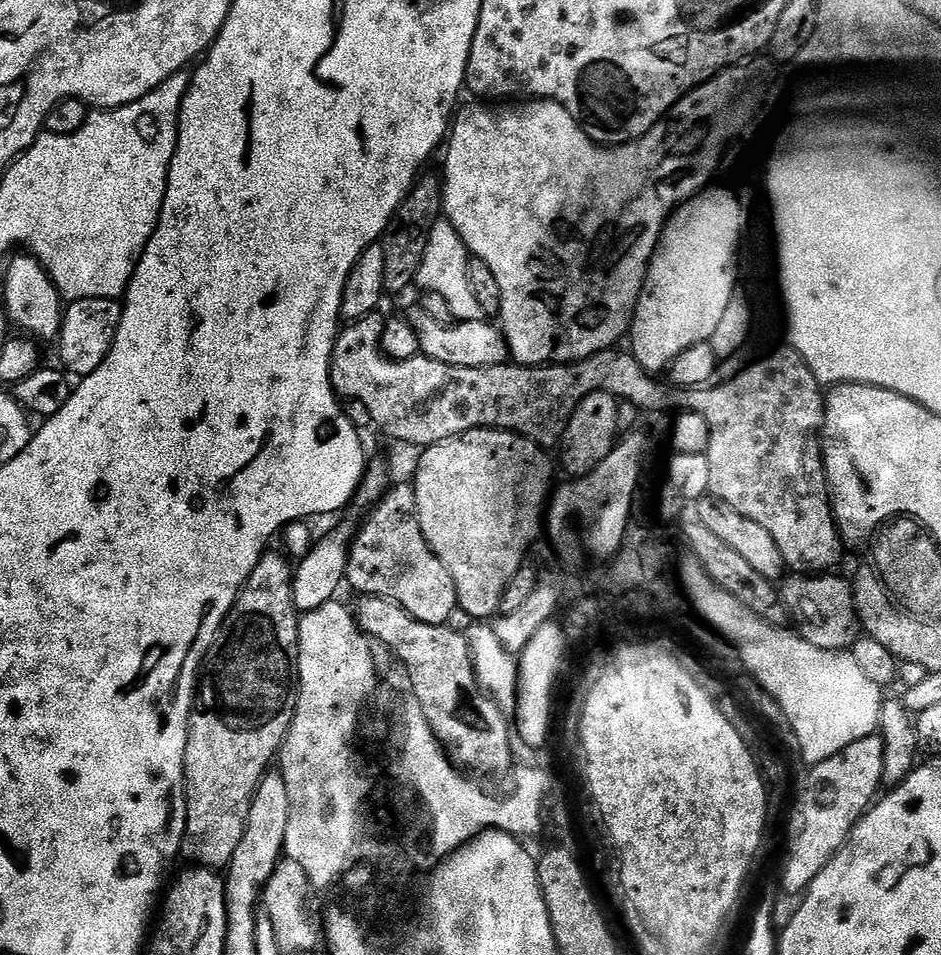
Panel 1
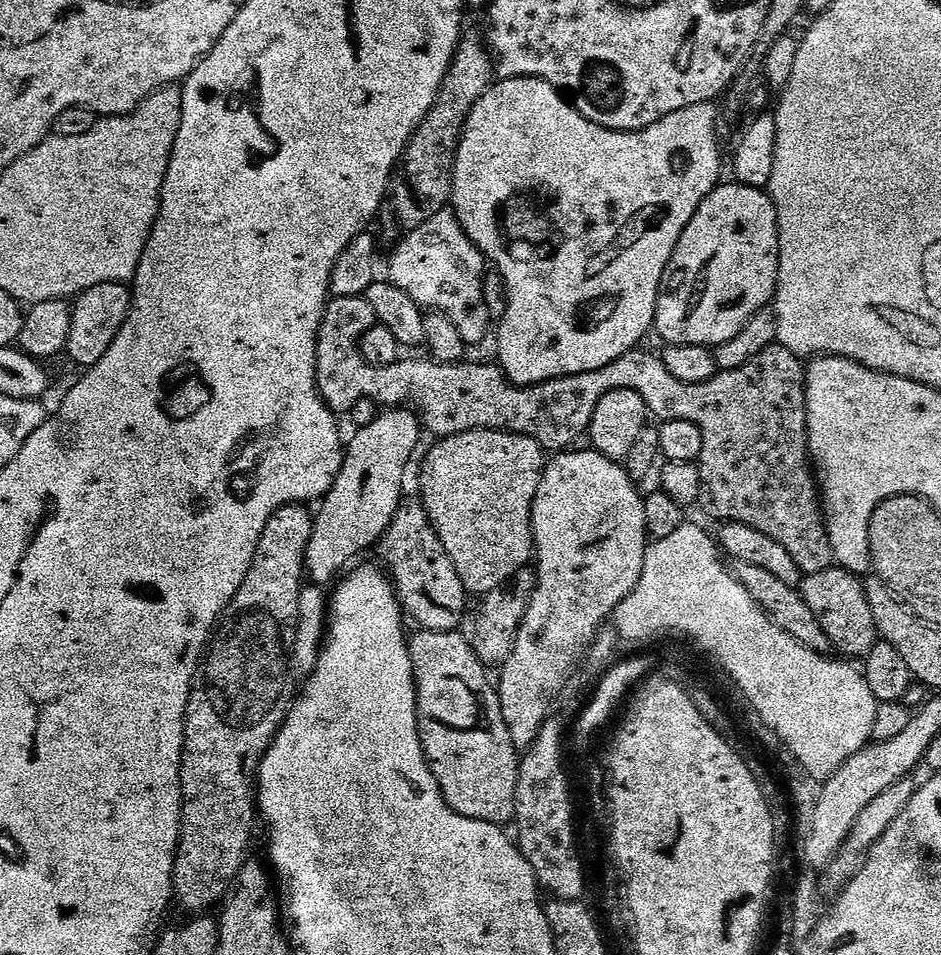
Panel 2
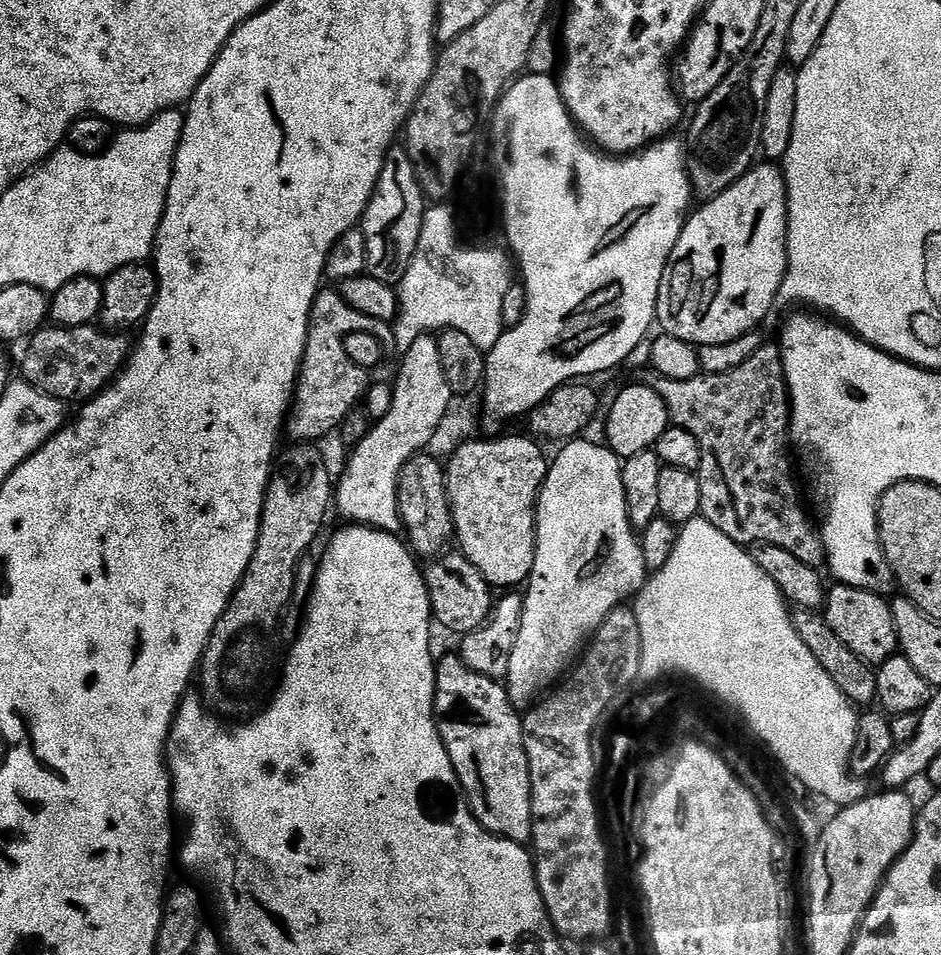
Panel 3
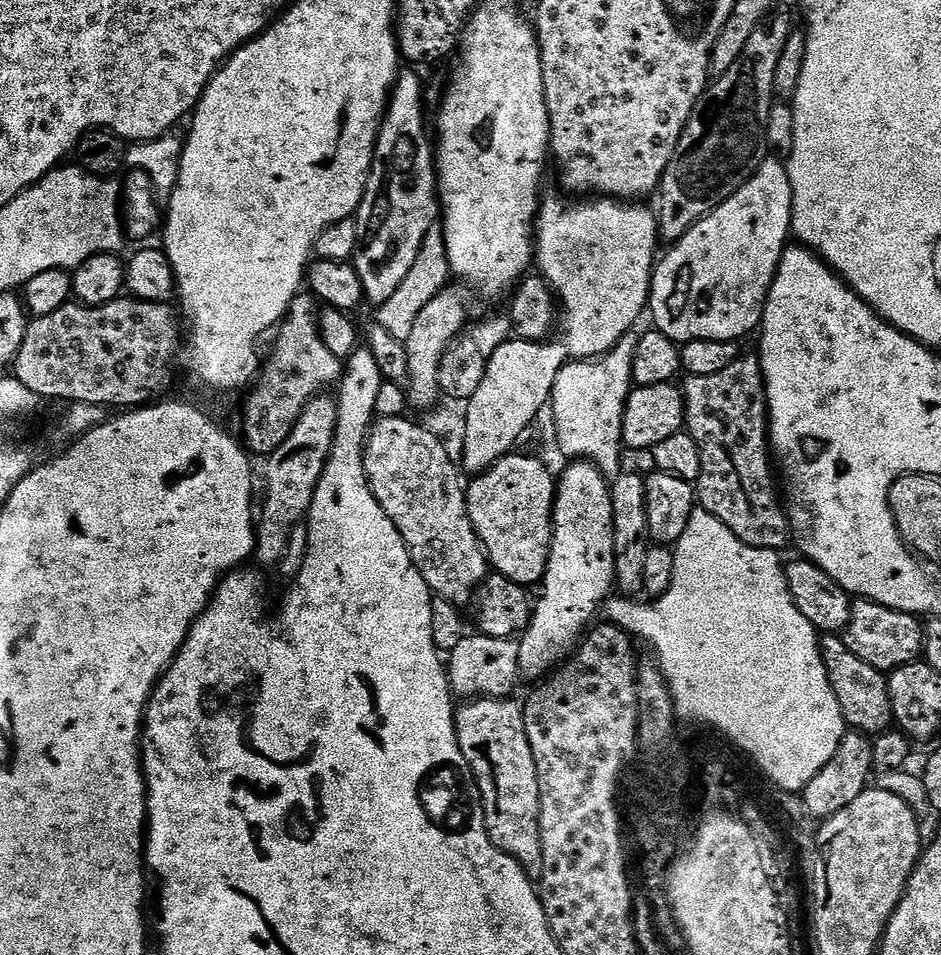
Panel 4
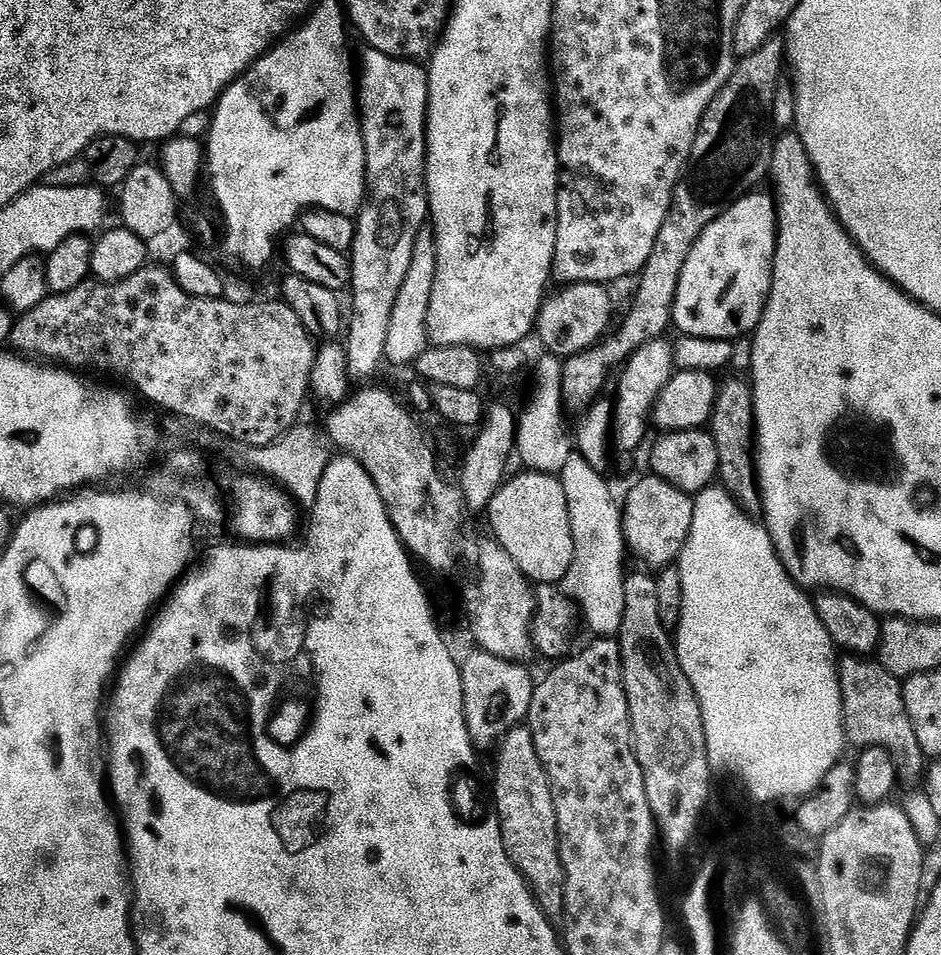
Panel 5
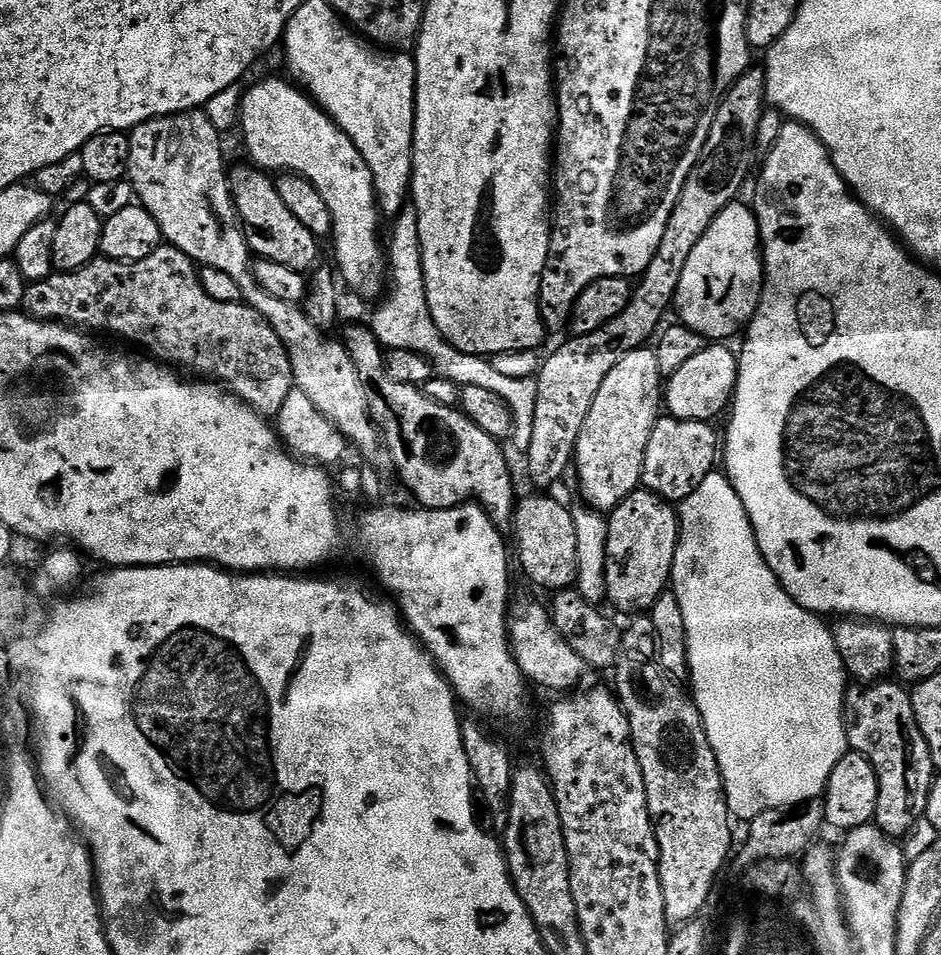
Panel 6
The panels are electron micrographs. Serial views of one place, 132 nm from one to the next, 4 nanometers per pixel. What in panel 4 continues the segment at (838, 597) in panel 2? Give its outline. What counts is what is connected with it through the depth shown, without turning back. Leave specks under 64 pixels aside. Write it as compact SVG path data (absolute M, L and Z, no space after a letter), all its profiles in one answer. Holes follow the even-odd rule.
M856 598L852 601L850 622L845 626L842 638L846 646L862 658L862 662L874 666L879 672L890 674L902 666L917 663L923 657L925 625L922 620L920 624L920 620L919 615Z

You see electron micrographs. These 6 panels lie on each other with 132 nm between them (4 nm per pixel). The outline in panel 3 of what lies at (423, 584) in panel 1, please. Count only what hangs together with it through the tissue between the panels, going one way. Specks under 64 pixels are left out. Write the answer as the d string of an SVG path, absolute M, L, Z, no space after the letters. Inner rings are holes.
M444 554L433 559L429 563L433 564L423 569L424 585L428 588L428 597L432 603L433 621L439 627L441 624L448 632L460 632L459 634L477 632L492 615L493 589L478 574L478 570L469 560L465 560L459 554L448 555Z

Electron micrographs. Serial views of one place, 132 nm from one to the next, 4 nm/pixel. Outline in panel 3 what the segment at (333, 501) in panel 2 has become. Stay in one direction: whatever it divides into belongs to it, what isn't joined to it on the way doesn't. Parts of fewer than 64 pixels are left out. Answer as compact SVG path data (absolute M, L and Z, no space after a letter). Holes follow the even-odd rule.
M425 334L410 346L400 357L400 369L396 372L396 380L392 384L392 401L386 418L375 421L364 435L355 441L356 449L348 456L348 465L344 468L340 480L334 484L334 512L341 516L341 521L352 526L379 528L381 532L395 533L401 527L400 511L396 502L396 486L400 481L400 471L406 462L414 456L421 455L427 449L434 430L442 421L442 416L453 407L454 393L442 374L440 355L436 345L437 337Z

